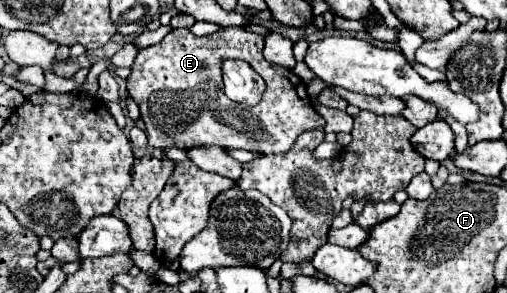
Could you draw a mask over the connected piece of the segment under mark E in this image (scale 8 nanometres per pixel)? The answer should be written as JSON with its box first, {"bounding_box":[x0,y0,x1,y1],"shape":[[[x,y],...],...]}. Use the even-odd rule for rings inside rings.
{"bounding_box":[127,27,325,155],"shape":[[[243,27],[219,29],[217,33],[211,33],[207,37],[195,37],[189,29],[173,29],[165,35],[161,43],[141,49],[131,67],[131,77],[127,79],[127,93],[141,109],[141,119],[145,123],[149,145],[159,149],[165,147],[191,149],[199,145],[217,145],[223,149],[245,149],[269,155],[291,149],[299,133],[325,127],[323,117],[319,117],[319,113],[313,109],[305,83],[293,71],[283,69],[279,65],[271,65],[261,51],[263,51],[263,37],[249,33]],[[225,59],[243,59],[265,79],[267,89],[259,105],[255,107],[235,105],[231,99],[225,97],[221,81],[221,63]]]}

